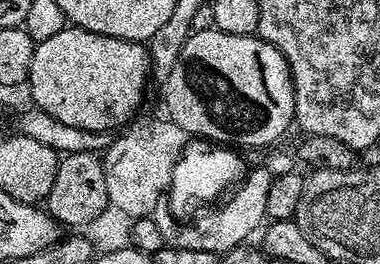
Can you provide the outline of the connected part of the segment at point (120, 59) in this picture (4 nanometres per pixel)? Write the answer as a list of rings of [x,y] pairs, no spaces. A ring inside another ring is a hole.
[[[68,25],[57,36],[35,43],[26,85],[31,86],[31,98],[35,101],[32,103],[49,112],[53,120],[73,124],[73,128],[115,132],[126,127],[138,112],[147,78],[149,82],[151,77],[151,56],[144,43],[101,36]]]

